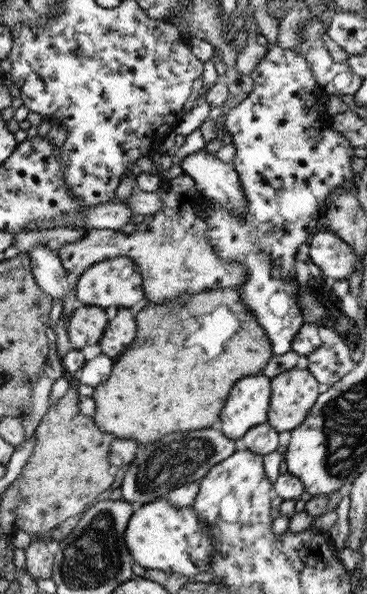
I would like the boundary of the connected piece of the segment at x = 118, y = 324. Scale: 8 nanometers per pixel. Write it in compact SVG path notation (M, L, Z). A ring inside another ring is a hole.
M122 307L116 316L108 321L99 345L103 354L115 360L130 346L136 335L135 317L129 308Z

